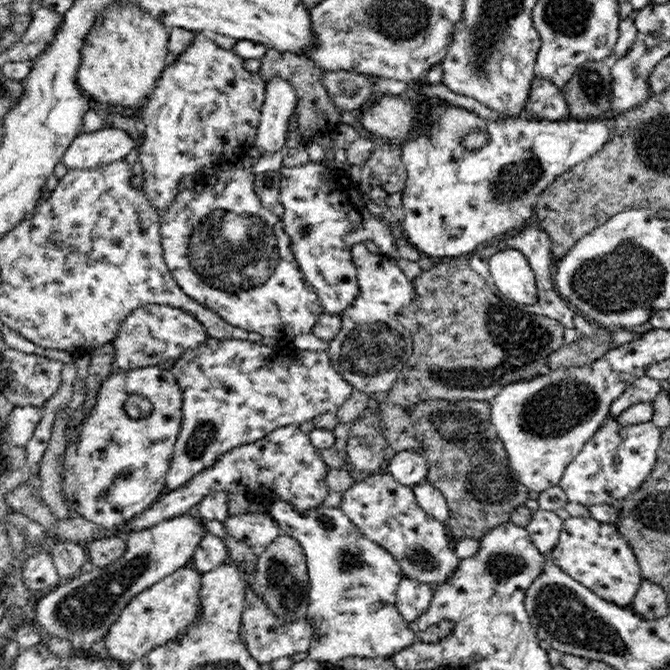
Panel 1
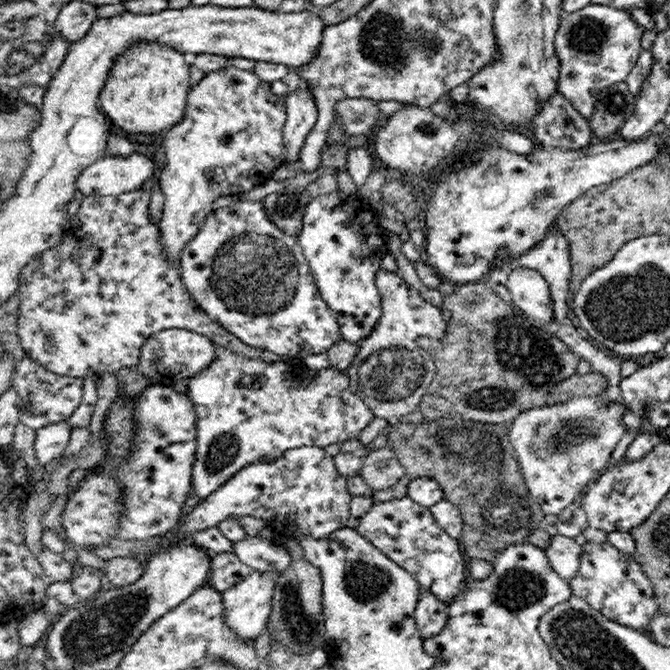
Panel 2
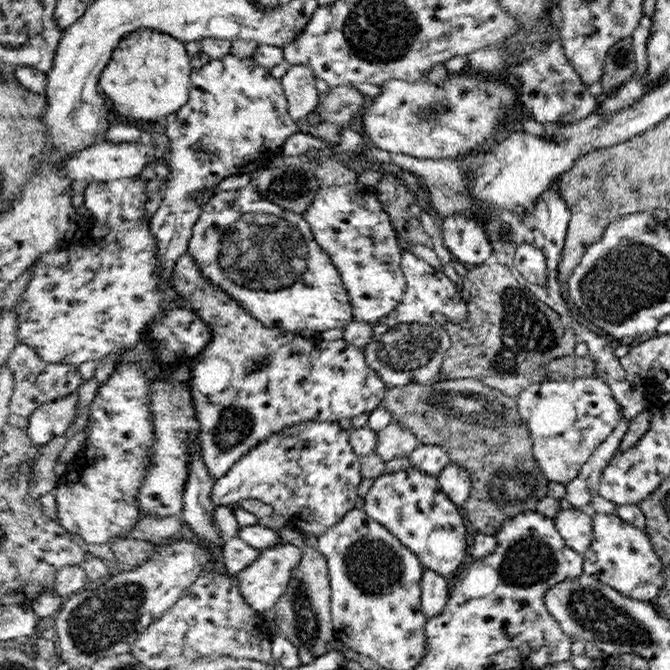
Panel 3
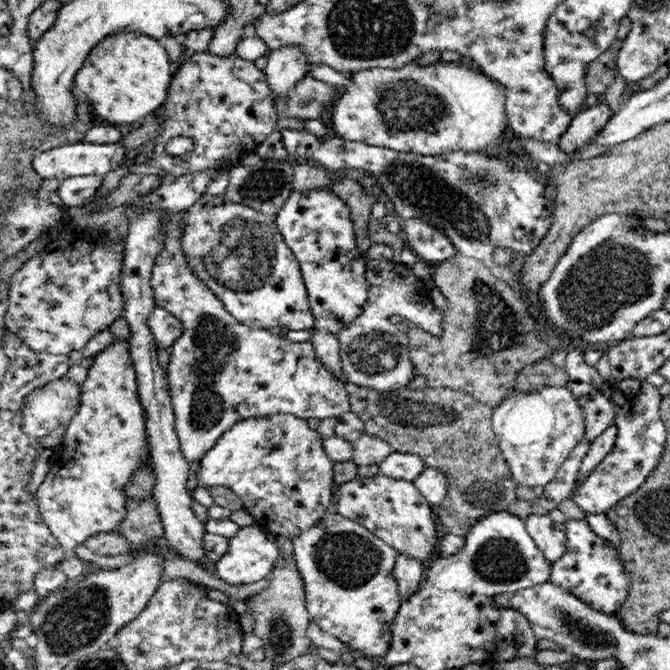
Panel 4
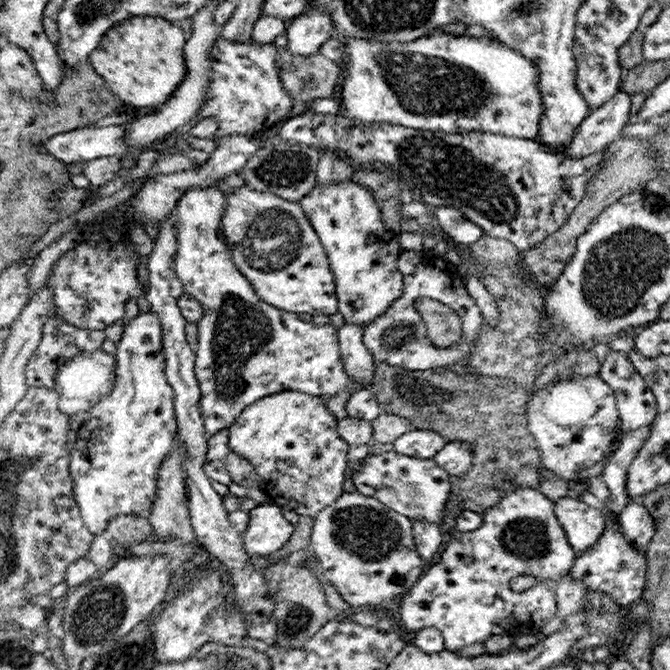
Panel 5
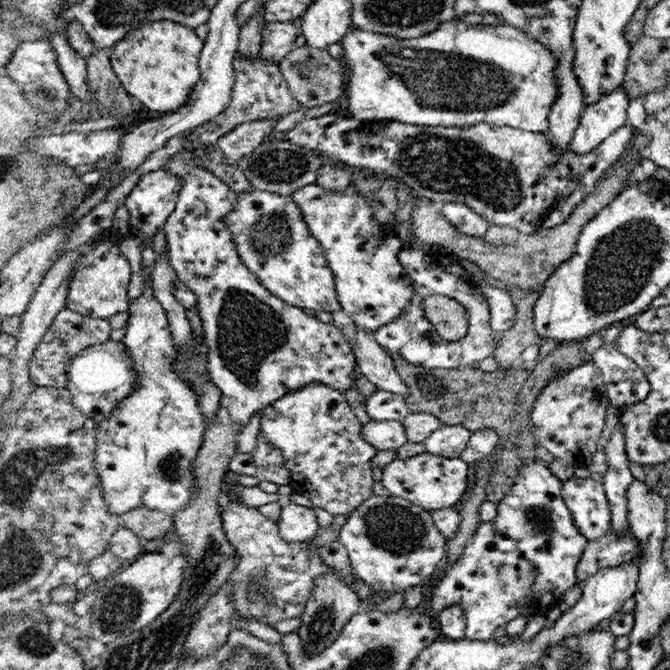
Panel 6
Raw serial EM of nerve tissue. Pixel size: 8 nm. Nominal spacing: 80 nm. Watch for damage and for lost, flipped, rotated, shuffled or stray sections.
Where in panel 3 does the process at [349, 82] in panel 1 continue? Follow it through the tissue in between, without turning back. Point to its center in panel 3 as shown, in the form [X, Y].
[337, 107]

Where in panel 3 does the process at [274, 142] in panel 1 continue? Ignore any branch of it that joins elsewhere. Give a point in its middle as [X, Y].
[299, 84]

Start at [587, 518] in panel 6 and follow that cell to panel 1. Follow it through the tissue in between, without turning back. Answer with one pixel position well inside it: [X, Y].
[546, 528]

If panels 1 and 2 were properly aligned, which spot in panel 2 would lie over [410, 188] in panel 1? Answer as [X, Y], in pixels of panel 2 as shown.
[429, 210]

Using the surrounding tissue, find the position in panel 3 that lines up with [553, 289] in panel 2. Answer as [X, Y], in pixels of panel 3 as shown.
[553, 268]

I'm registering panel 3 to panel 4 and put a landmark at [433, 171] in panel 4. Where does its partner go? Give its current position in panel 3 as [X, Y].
[461, 176]

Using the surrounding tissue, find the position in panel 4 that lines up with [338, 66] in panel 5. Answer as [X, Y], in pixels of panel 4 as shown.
[320, 89]

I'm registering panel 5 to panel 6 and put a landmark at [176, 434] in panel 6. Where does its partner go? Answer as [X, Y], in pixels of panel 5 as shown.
[156, 436]

